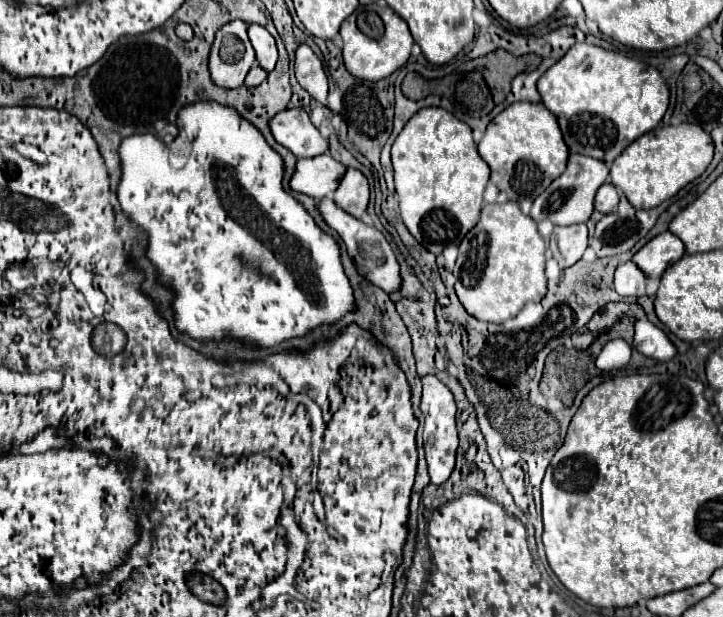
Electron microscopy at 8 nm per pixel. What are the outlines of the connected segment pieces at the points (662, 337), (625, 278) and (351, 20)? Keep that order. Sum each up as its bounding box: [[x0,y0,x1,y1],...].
[[633,318,677,362],[615,260,647,296],[341,4,413,82]]

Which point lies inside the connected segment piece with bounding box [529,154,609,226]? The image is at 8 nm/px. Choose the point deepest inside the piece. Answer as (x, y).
(569, 200)

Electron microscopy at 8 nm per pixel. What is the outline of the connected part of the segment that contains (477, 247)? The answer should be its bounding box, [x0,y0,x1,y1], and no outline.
[453,202,547,324]

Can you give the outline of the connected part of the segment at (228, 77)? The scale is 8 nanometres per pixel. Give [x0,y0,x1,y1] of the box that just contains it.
[209,20,255,88]

